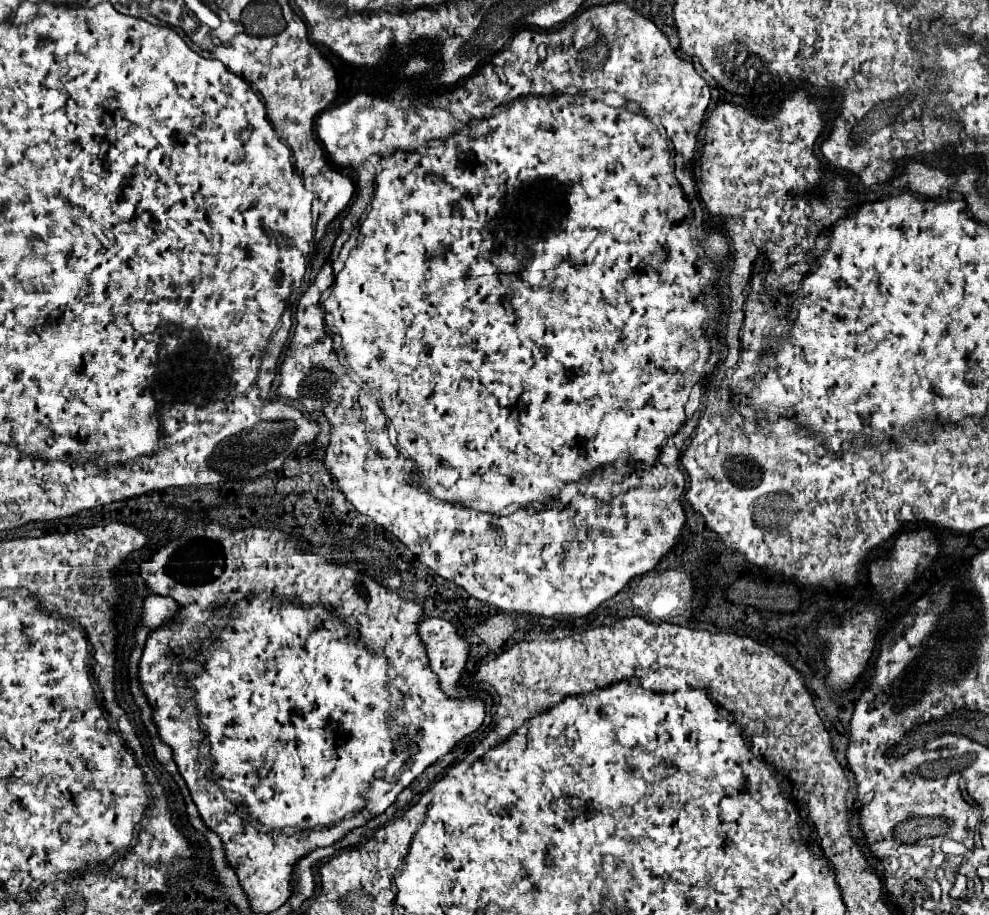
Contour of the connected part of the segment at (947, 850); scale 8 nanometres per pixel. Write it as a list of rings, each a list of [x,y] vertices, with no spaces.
[[[945,840],[941,844],[941,850],[943,852],[940,852],[942,856],[950,856],[950,855],[966,855],[967,848],[960,844],[959,842],[953,841],[953,840]]]

